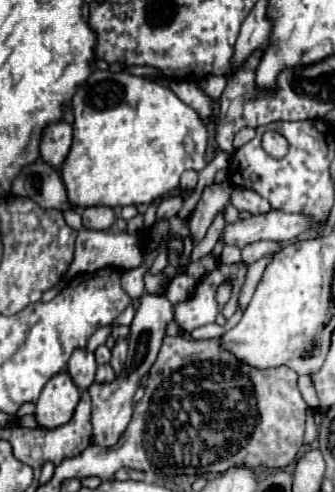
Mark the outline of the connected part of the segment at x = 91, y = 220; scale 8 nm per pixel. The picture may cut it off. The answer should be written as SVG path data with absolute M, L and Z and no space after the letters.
M92 206L82 210L82 224L88 230L110 230L114 220L114 210L106 206Z

